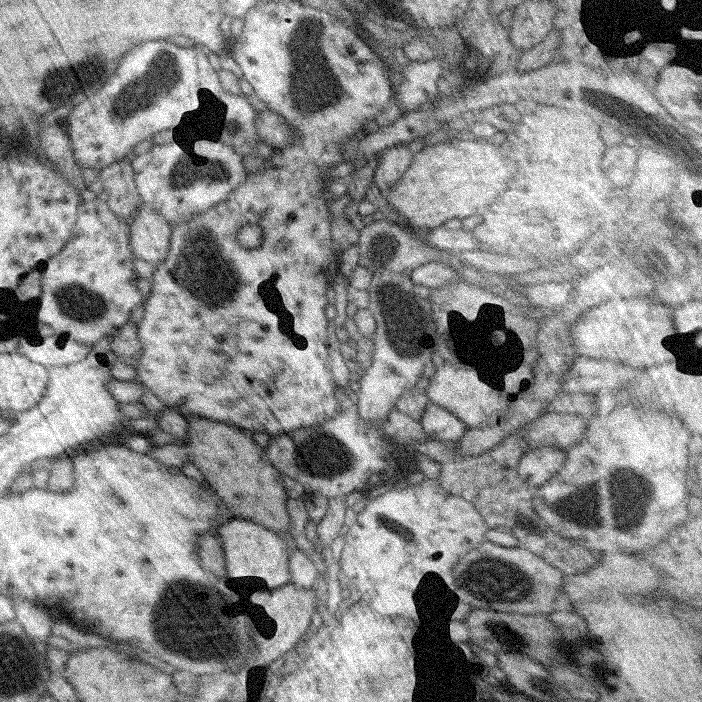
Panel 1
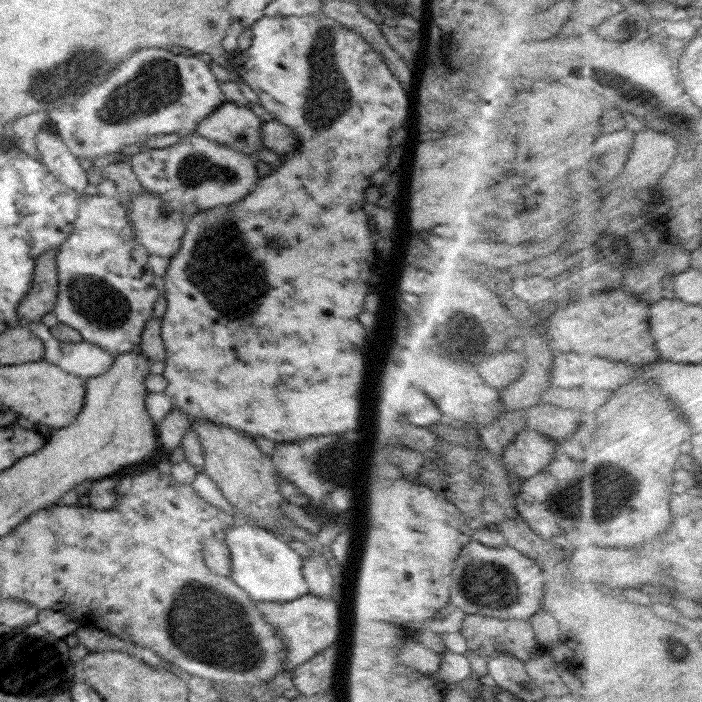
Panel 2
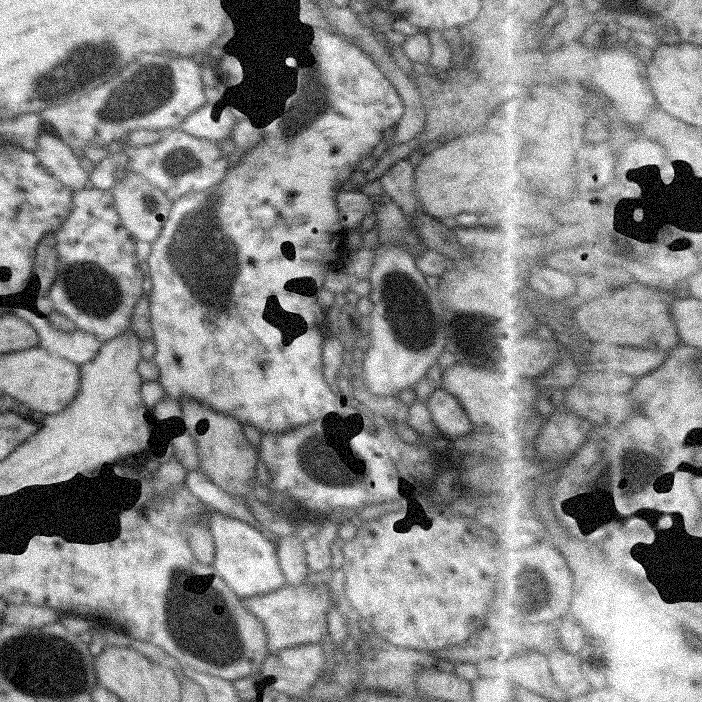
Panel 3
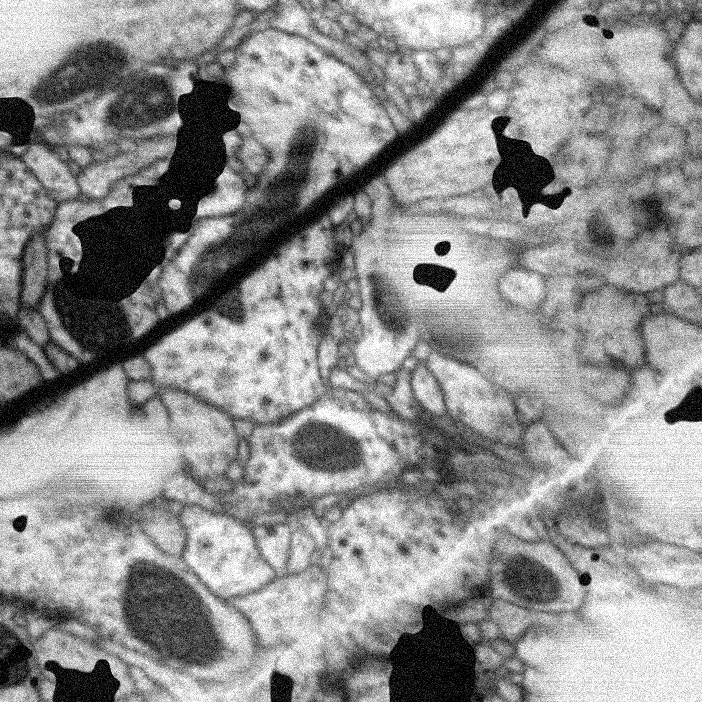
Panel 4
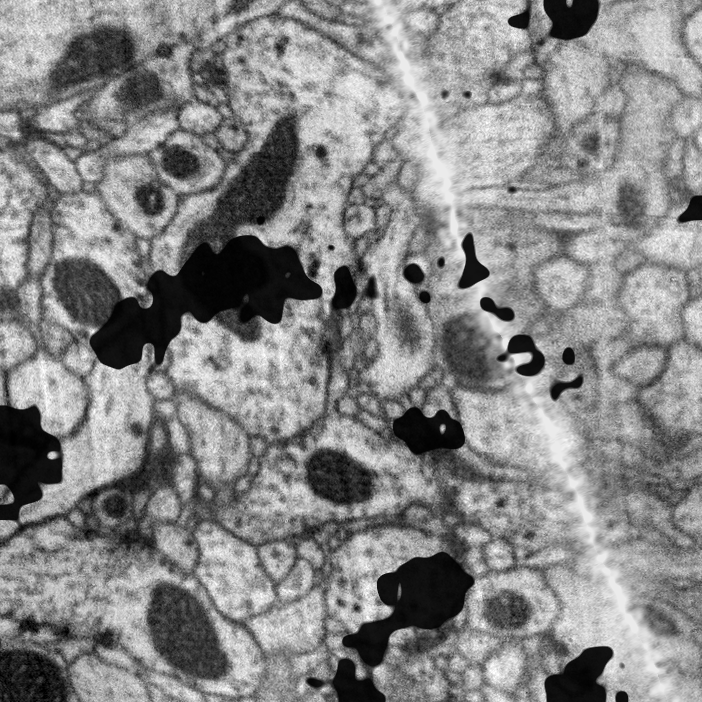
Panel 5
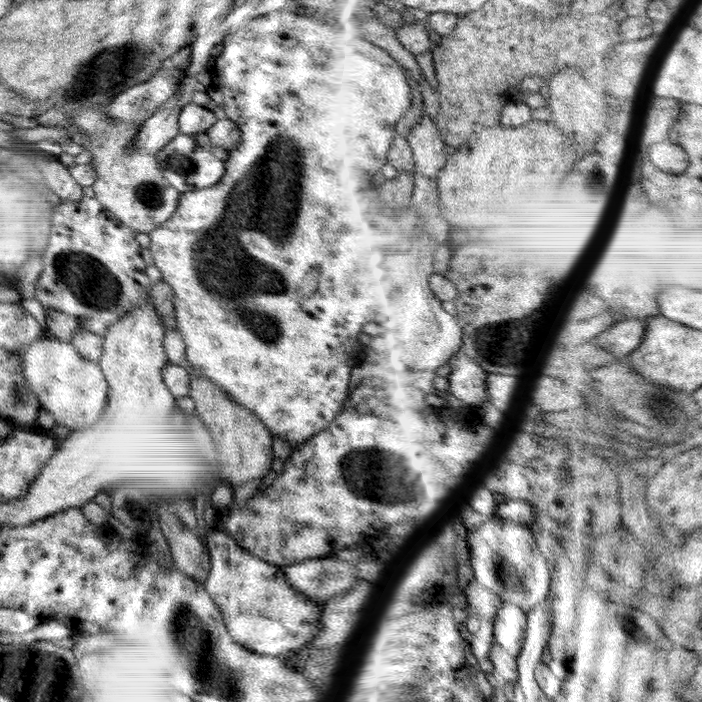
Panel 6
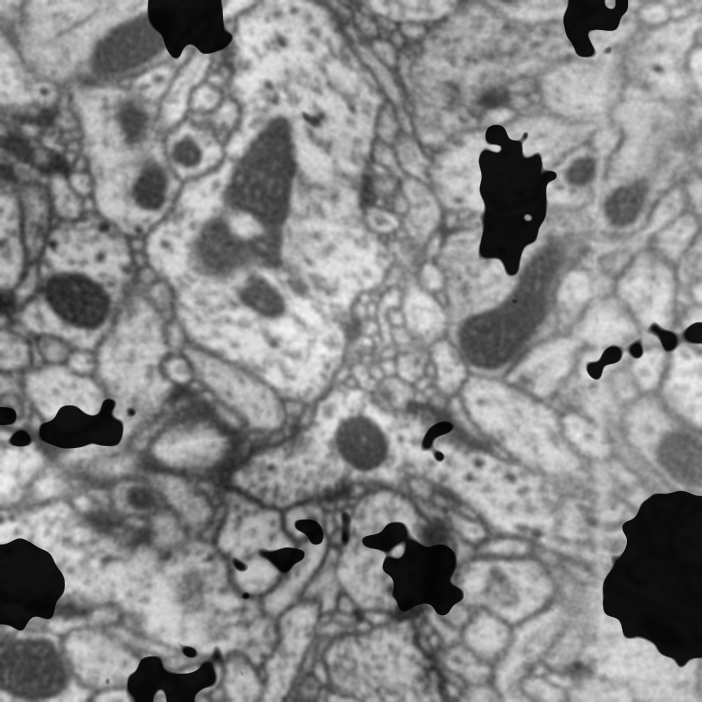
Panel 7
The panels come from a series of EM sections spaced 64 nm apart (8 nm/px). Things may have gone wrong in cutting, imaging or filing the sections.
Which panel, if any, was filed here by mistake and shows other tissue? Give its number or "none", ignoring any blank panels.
none

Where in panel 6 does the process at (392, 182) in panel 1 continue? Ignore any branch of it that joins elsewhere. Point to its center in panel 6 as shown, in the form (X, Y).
(432, 334)

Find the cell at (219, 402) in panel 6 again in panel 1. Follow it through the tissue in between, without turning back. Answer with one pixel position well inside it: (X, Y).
(252, 484)

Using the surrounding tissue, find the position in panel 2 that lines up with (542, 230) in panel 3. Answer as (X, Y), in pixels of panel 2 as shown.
(532, 231)

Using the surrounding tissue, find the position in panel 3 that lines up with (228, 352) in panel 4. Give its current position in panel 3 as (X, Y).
(228, 350)

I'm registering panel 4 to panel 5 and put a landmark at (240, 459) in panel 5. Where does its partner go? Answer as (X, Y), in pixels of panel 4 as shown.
(227, 440)

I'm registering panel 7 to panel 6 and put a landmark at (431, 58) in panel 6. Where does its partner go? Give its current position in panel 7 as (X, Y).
(399, 68)

